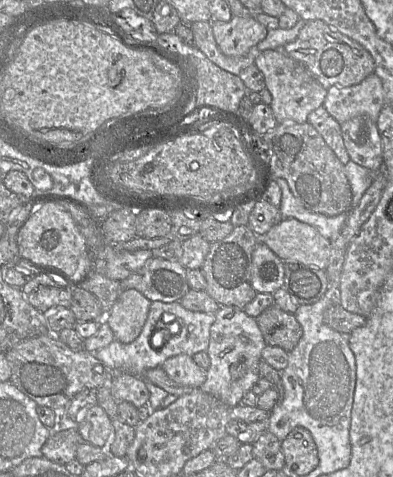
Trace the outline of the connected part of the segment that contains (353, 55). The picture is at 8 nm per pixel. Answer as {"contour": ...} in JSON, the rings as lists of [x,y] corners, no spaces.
{"contour":[[[322,20],[307,21],[297,38],[283,47],[283,52],[303,65],[325,89],[357,85],[375,69],[371,54],[363,46]]]}

